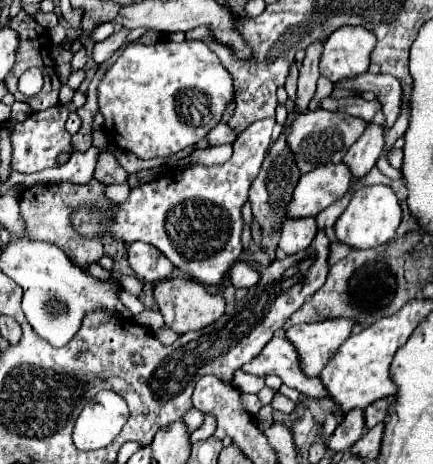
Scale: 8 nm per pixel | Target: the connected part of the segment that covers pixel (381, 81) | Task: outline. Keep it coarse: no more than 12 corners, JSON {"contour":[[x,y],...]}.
{"contour":[[364,73],[336,87],[372,91],[386,117],[400,113],[400,83],[392,75]]}

